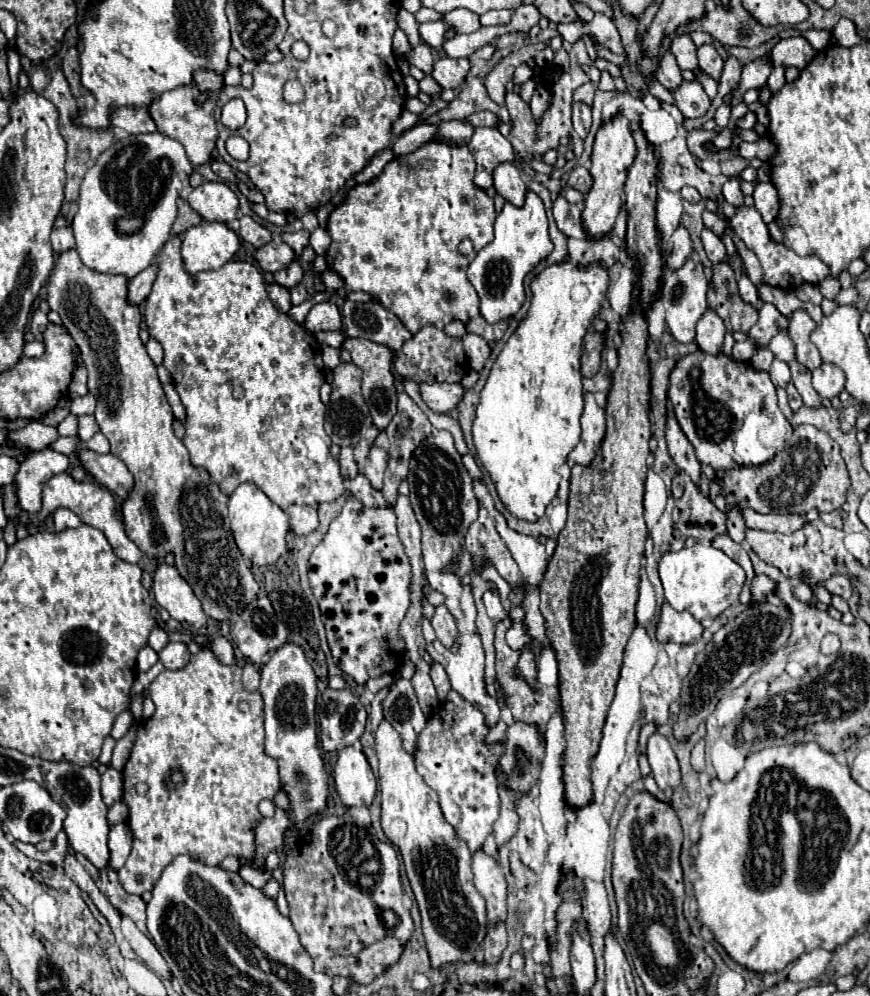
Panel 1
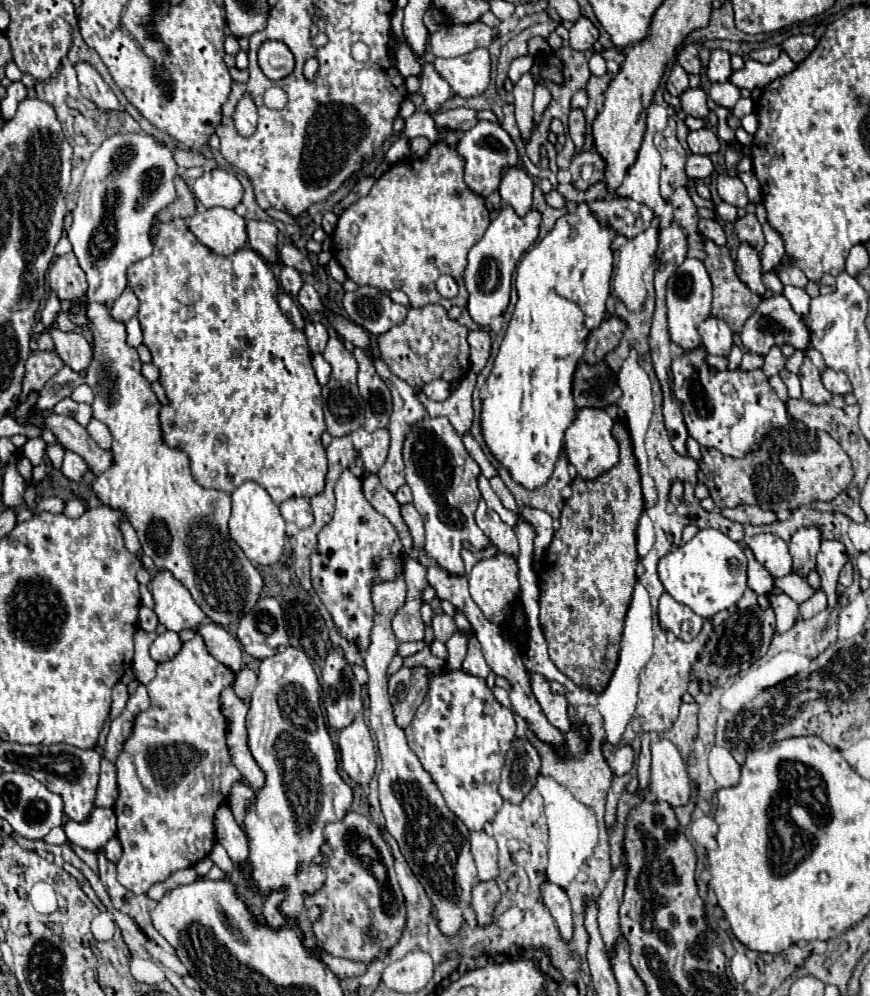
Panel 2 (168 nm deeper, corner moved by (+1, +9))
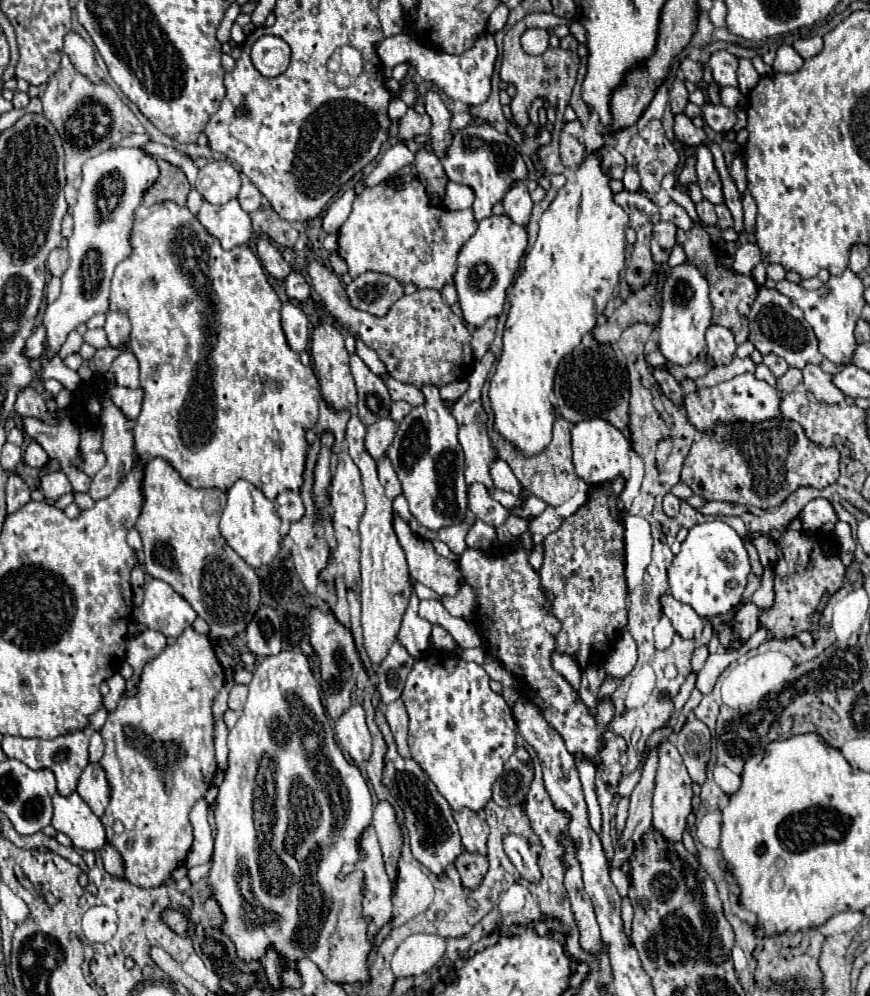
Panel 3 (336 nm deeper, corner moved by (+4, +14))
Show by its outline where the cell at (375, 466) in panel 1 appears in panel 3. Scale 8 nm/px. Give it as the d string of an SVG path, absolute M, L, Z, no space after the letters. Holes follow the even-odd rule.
M380 419L372 425L368 425L368 433L366 433L366 449L368 453L378 461L380 457L384 457L388 445L392 443L396 433L396 423L392 419Z

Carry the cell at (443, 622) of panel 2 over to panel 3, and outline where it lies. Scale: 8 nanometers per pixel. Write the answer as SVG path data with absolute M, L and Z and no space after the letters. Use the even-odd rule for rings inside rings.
M440 625L432 627L432 643L436 649L444 649L444 651L454 651L454 647L458 647L456 641L452 639L452 635L446 629L442 629Z

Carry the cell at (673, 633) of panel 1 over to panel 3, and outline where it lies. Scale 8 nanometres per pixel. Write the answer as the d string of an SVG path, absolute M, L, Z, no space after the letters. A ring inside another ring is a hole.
M666 593L662 599L662 613L672 621L672 627L676 633L684 639L700 639L704 629L704 619L684 603L678 603L670 593Z

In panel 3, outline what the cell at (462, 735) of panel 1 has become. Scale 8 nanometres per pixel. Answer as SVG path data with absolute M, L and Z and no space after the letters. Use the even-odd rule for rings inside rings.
M428 653L416 659L402 691L402 703L410 719L408 745L412 751L412 759L422 767L422 771L436 785L438 793L450 803L454 811L462 807L482 811L492 797L490 789L494 781L504 771L504 761L508 761L508 757L516 749L516 723L512 711L502 695L490 689L488 681L490 677L478 663L468 663L450 653Z

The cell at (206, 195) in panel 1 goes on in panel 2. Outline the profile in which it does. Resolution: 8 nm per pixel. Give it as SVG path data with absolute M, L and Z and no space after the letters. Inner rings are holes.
M213 168L209 172L205 172L203 176L199 176L193 186L191 186L195 198L205 206L205 208L213 208L213 206L223 206L223 208L235 208L241 198L243 198L243 186L237 180L235 174Z

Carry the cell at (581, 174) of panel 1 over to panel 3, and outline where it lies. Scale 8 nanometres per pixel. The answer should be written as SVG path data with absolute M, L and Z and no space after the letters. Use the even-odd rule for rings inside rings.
M606 145L606 147L600 151L600 159L602 159L602 169L604 169L612 179L622 179L622 177L624 177L626 159L624 159L612 145Z

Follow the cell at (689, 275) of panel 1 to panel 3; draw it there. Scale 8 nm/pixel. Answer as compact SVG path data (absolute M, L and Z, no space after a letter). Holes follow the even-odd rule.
M682 263L678 267L670 267L668 279L664 283L662 293L662 317L658 323L660 335L660 353L674 365L688 367L692 361L704 355L706 339L704 333L708 325L712 325L712 305L708 299L708 283L692 263Z

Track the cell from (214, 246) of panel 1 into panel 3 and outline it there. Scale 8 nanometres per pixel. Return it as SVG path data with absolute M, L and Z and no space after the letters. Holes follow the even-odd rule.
M232 199L226 205L212 205L204 201L202 209L198 211L198 221L210 235L220 239L224 249L244 245L252 237L250 215L240 207L238 199Z

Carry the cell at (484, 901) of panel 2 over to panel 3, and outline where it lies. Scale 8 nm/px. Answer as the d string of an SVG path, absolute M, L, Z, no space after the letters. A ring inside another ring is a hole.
M462 851L460 857L456 859L456 869L460 873L462 885L468 889L474 889L480 885L484 873L488 871L488 859L486 855L480 855L480 853Z

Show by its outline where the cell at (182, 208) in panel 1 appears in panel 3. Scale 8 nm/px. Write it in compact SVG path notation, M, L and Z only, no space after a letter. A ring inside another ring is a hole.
M158 161L158 169L160 169L160 177L152 183L152 189L148 189L148 193L144 193L142 205L154 205L154 203L160 203L166 199L170 199L178 205L184 205L186 195L190 191L190 183L188 183L184 171L166 161Z

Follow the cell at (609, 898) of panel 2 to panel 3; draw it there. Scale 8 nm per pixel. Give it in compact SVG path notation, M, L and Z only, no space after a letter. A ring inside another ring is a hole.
M654 745L648 751L648 759L642 767L642 777L630 795L630 813L626 821L626 829L616 843L616 855L610 861L612 867L620 867L626 857L634 851L634 841L638 841L652 827L652 793L654 793L654 777L658 765L658 747Z

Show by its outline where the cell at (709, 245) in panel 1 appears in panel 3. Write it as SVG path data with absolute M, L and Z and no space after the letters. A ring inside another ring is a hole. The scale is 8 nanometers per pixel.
M702 199L700 203L696 203L696 213L698 213L698 217L700 217L706 225L716 225L714 205L712 205L708 199Z

